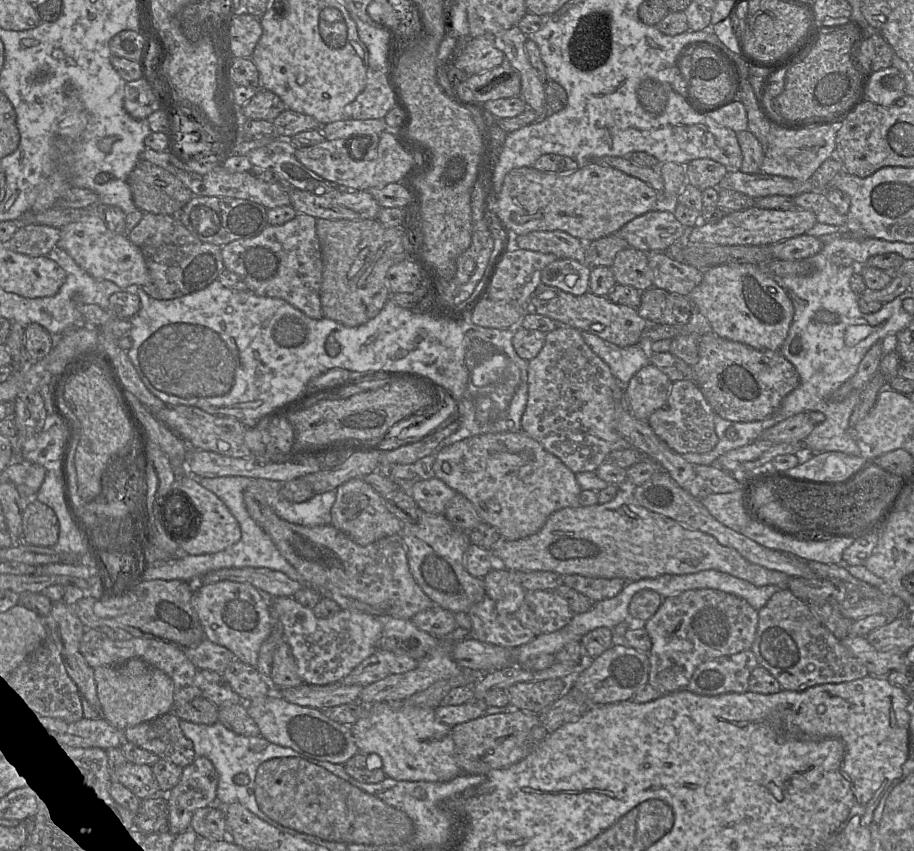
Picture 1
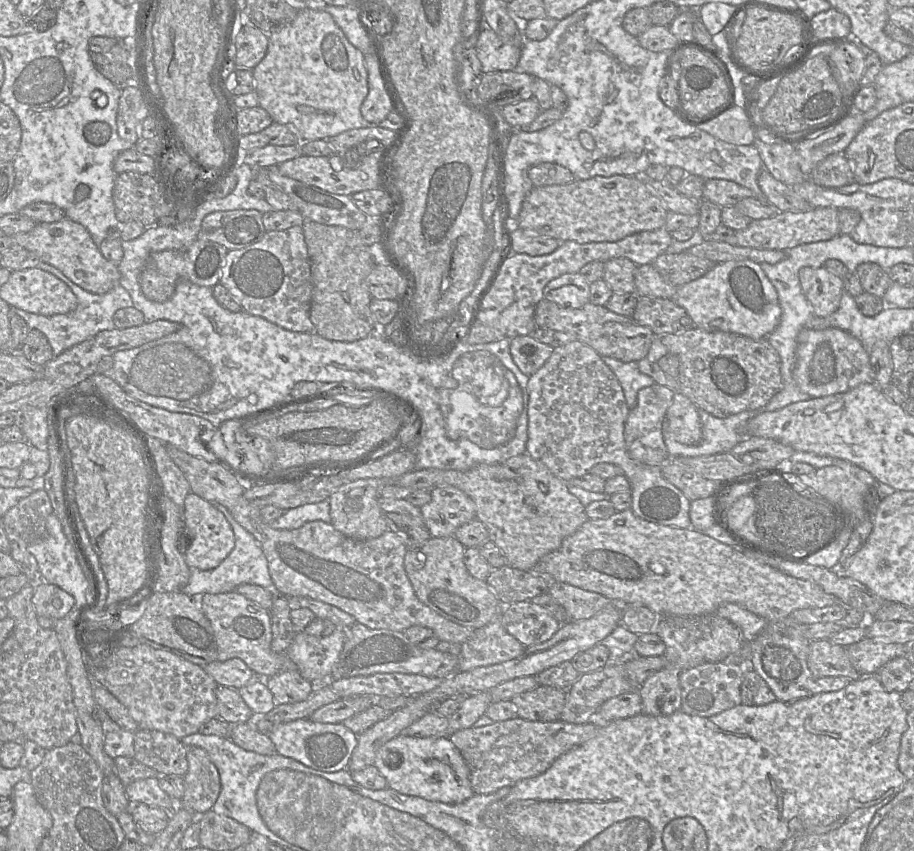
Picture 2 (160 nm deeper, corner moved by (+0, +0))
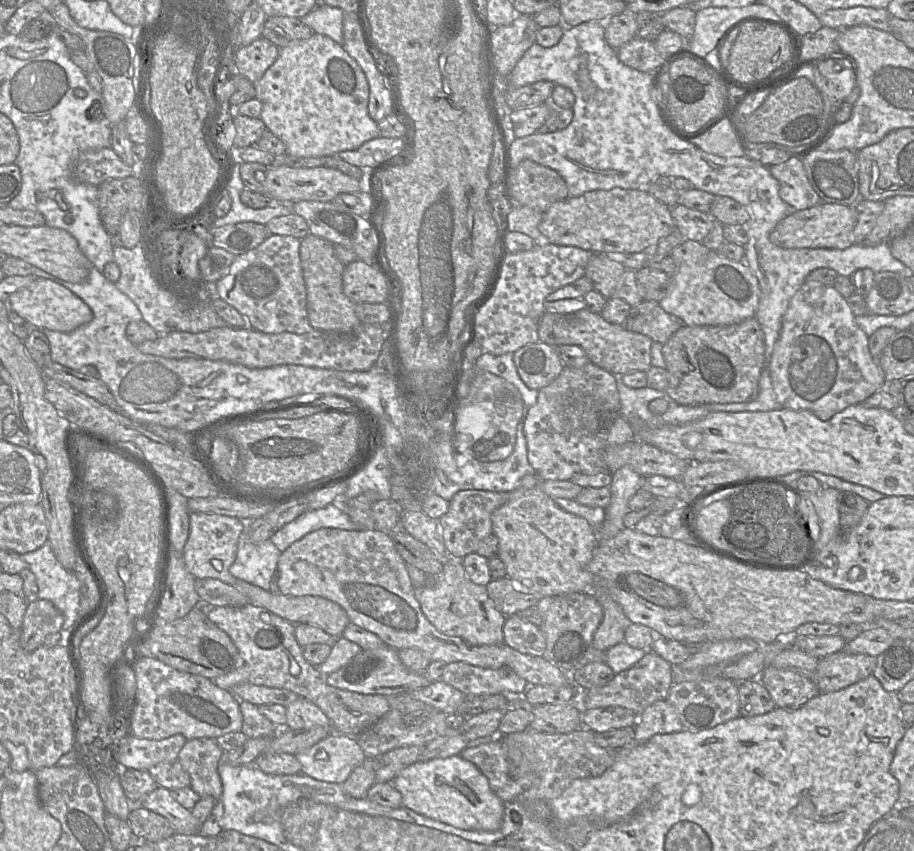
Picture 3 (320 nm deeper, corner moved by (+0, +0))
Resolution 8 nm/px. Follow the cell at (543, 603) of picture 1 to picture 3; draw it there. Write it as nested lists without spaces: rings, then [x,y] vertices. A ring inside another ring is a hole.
[[[517,614],[506,617],[503,625],[504,643],[511,648],[534,656],[543,656],[546,639],[539,626]]]

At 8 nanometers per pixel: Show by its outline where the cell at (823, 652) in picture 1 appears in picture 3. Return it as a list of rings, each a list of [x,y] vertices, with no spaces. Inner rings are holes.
[[[771,665],[764,667],[758,680],[769,692],[775,706],[780,708],[796,709],[820,694],[810,678]]]

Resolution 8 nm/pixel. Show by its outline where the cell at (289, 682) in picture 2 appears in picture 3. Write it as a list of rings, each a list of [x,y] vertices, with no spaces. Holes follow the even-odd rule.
[[[299,697],[286,707],[286,727],[291,730],[330,727],[328,717],[309,700]]]

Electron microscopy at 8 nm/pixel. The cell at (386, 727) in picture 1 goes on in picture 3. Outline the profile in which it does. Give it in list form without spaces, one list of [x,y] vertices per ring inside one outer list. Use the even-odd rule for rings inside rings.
[[[459,755],[417,761],[404,768],[392,781],[402,797],[402,805],[434,820],[462,830],[495,831],[503,820],[504,803],[491,790],[487,778],[471,762]]]

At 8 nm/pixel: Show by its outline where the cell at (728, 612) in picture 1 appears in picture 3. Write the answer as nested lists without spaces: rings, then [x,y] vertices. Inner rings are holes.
[[[668,699],[658,700],[638,715],[633,743],[642,744],[656,734],[681,732],[683,729],[675,707]]]

